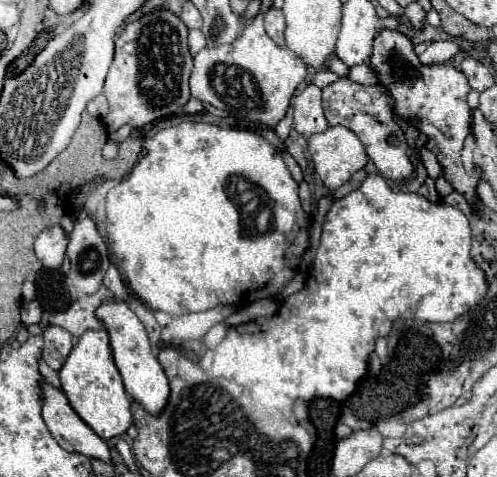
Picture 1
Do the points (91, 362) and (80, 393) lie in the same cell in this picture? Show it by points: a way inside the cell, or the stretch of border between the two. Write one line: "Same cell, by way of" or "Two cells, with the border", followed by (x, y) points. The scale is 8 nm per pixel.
Same cell, by way of (69, 373)

